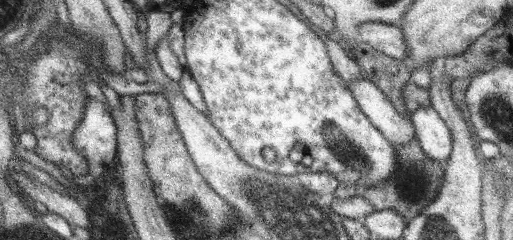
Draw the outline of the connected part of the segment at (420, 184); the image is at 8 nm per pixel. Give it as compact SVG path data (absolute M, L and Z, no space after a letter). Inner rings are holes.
M416 136L405 145L393 143L393 146L399 165L397 172L382 183L367 187L360 196L368 198L368 201L371 201L378 211L389 209L402 214L405 222L408 223L413 217L418 216L432 200L435 200L440 182L445 176L444 166L441 164L442 161L436 161L426 156L424 150L419 146Z

